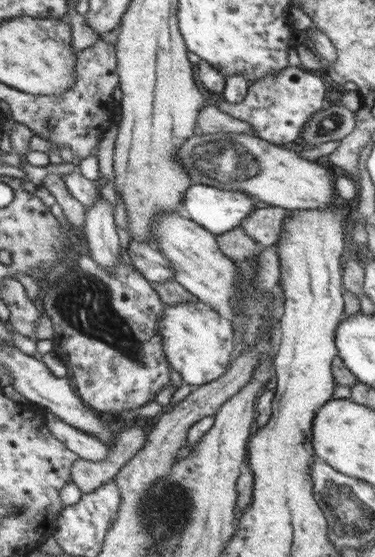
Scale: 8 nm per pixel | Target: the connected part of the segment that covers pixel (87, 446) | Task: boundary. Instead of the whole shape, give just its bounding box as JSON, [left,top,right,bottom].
[47,411,109,462]

